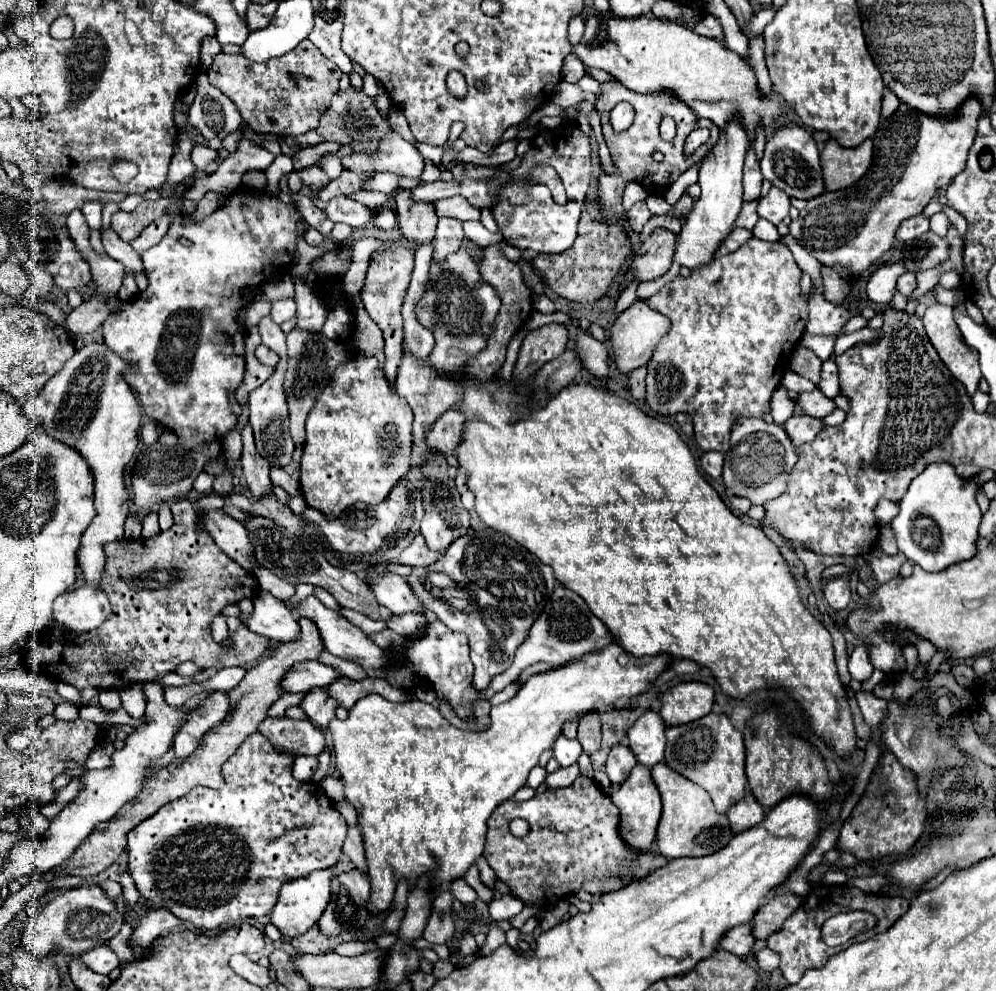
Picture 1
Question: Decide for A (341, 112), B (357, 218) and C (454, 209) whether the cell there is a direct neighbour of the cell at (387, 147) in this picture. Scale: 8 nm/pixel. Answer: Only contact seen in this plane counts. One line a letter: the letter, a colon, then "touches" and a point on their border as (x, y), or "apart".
A: touches (377, 145)
B: apart
C: apart

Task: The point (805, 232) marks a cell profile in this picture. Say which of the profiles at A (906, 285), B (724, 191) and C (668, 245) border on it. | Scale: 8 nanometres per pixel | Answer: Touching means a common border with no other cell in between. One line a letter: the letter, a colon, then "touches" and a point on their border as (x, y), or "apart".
A: apart
B: apart
C: apart

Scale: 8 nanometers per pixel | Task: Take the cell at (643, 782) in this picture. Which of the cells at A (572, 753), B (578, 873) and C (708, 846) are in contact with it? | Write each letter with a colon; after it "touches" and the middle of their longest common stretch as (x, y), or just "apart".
A: apart
B: touches (619, 831)
C: touches (661, 802)

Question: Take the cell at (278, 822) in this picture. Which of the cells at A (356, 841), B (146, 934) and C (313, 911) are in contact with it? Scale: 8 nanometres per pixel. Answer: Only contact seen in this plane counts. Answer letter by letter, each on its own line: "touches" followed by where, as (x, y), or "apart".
A: touches (344, 841)
B: touches (172, 913)
C: touches (299, 877)

